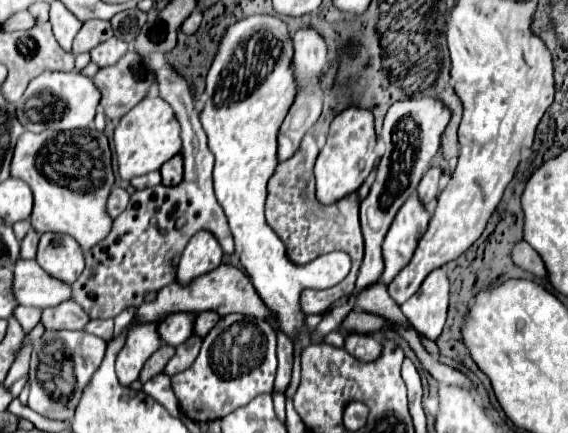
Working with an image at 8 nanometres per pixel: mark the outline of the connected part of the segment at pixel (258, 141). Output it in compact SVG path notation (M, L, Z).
M249 16L233 24L223 36L213 66L209 68L205 80L207 102L199 120L209 138L209 150L215 156L215 196L223 206L235 238L235 254L241 258L261 300L275 312L281 330L291 338L299 332L305 348L311 332L303 328L299 294L305 288L335 286L335 262L345 262L345 252L323 254L309 266L295 266L287 258L283 242L271 232L263 216L265 186L277 166L277 132L295 98L291 58L293 44L279 18Z

